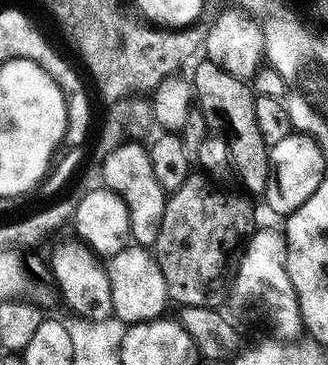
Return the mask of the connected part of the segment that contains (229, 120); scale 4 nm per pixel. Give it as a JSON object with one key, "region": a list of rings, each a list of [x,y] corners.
{"region":[[[200,62],[195,64],[196,72],[191,72],[190,75],[198,110],[213,128],[219,129],[226,136],[231,159],[230,167],[232,171],[236,170],[241,185],[245,187],[241,188],[253,196],[263,196],[270,186],[272,160],[270,148],[266,141],[262,141],[262,129],[258,129],[256,95],[245,80],[226,73],[226,69],[213,63]]]}

